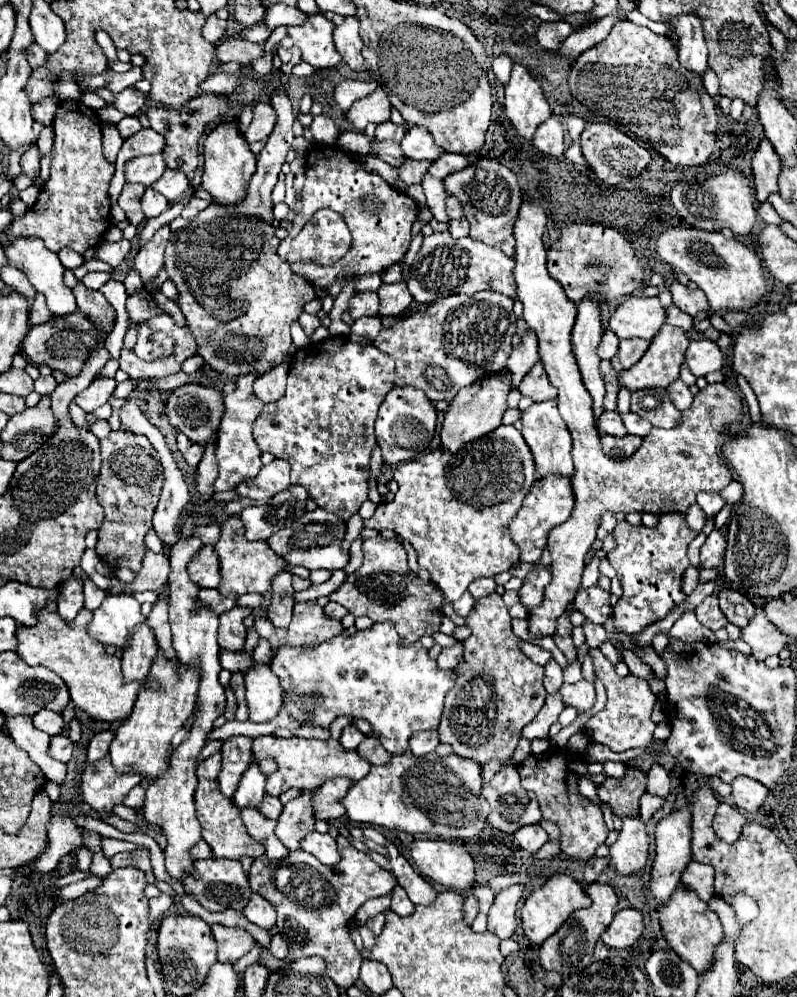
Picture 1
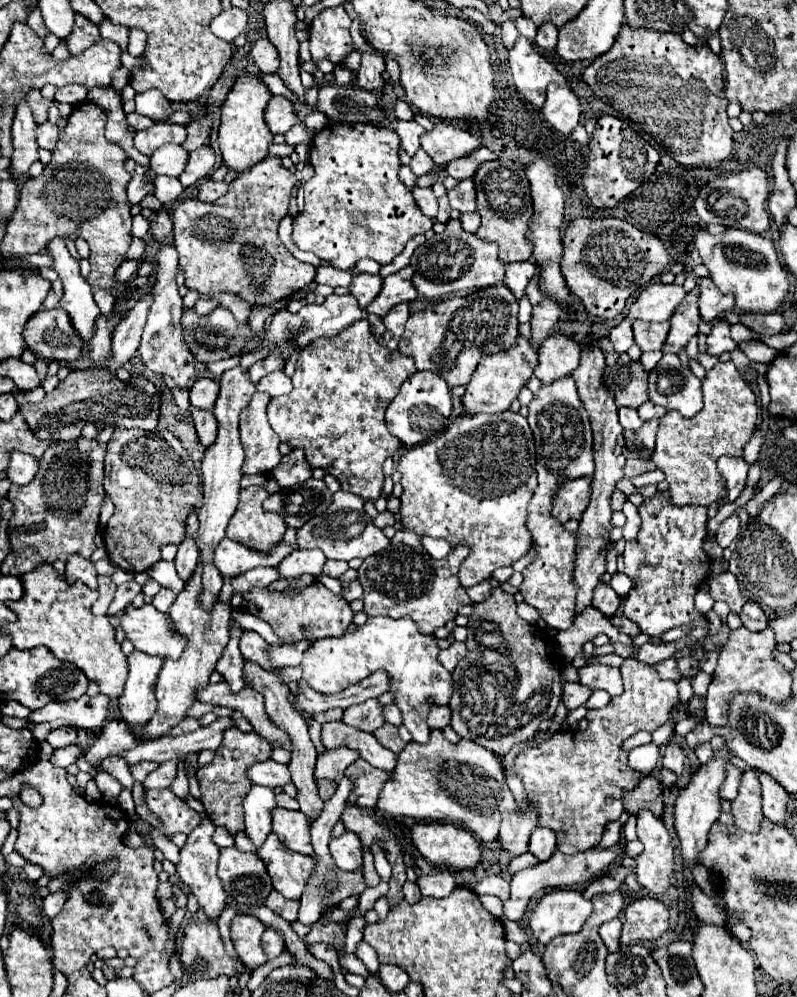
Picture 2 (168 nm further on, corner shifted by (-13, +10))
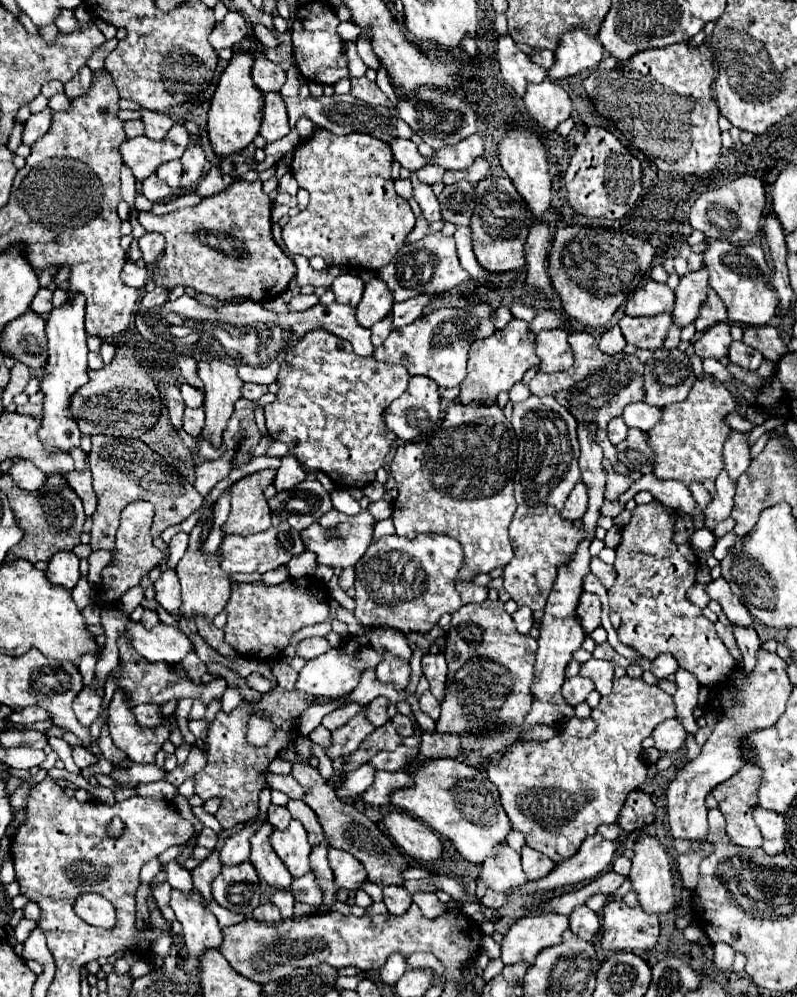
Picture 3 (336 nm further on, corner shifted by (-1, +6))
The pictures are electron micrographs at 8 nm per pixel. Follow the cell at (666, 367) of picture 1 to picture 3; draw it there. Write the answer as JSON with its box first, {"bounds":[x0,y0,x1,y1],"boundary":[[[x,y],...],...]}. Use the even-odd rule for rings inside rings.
{"bounds":[673,267,709,327],"boundary":[[[701,267],[699,271],[689,271],[679,279],[675,289],[675,309],[673,309],[673,323],[685,327],[697,319],[701,305],[705,303],[705,295],[709,293],[707,269]]]}

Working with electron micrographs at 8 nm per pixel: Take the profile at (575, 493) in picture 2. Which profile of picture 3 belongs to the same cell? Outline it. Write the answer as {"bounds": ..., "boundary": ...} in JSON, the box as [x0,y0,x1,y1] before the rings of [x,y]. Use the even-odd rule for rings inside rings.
{"bounds":[561,481,587,521],"boundary":[[[579,481],[579,483],[575,485],[575,489],[571,491],[571,495],[569,495],[569,499],[567,499],[567,503],[565,503],[561,515],[563,515],[565,519],[573,521],[573,519],[581,519],[581,517],[585,515],[585,509],[587,509],[585,485]]]}

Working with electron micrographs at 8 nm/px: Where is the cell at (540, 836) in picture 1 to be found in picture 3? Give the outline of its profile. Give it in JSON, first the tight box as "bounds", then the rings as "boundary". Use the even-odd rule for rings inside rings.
{"bounds":[521,845,555,881],"boundary":[[[527,845],[521,851],[521,861],[523,861],[523,871],[527,873],[529,881],[537,881],[537,879],[549,875],[549,871],[553,871],[553,867],[555,867],[555,863],[549,857],[545,857],[543,853],[539,853]]]}

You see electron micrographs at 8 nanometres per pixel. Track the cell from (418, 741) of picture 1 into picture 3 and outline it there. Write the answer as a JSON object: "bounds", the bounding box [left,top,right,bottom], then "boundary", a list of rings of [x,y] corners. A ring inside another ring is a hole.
{"bounds":[419,691,441,719],"boundary":[[[425,691],[425,693],[419,697],[419,703],[421,703],[421,709],[423,709],[427,715],[431,715],[433,719],[439,717],[441,707],[439,707],[439,701],[431,695],[431,691]]]}

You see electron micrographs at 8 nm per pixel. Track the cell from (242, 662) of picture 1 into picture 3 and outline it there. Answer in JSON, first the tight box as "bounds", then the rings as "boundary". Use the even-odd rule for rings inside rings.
{"bounds":[297,637,331,659],"boundary":[[[311,637],[311,639],[303,639],[297,647],[297,655],[305,657],[305,659],[315,659],[323,653],[327,653],[331,649],[329,641],[325,637]]]}

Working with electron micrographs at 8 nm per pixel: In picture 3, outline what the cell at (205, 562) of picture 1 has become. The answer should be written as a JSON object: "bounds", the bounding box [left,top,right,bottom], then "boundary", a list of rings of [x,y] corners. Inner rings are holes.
{"bounds":[219,523,305,573],"boundary":[[[279,523],[271,525],[267,531],[257,535],[227,535],[219,547],[223,561],[221,567],[229,573],[267,573],[271,569],[277,569],[285,563],[289,563],[295,555],[305,551],[305,545],[301,541],[299,531],[289,529],[289,525]]]}

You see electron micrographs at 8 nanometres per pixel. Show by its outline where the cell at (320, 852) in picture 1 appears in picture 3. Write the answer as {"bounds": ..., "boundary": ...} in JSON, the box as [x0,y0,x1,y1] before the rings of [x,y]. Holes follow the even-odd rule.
{"bounds":[329,849,367,891],"boundary":[[[329,849],[329,863],[335,873],[335,885],[345,891],[357,891],[363,889],[363,883],[367,881],[367,873],[363,865],[347,851],[341,849]]]}

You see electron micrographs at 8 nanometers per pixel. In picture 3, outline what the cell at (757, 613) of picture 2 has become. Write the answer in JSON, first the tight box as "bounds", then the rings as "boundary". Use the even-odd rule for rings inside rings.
{"bounds":[735,625,761,673],"boundary":[[[735,625],[735,639],[737,639],[737,645],[743,653],[741,669],[745,673],[749,673],[749,671],[753,671],[753,667],[757,663],[755,657],[757,657],[757,649],[761,647],[761,641],[759,641],[753,627],[739,627],[739,625]]]}

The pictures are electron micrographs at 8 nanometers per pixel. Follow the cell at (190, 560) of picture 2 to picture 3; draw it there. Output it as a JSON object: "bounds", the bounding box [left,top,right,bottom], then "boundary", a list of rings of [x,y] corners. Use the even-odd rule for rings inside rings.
{"bounds":[155,569,181,617],"boundary":[[[173,569],[165,571],[155,583],[155,601],[173,617],[181,617],[181,587]]]}

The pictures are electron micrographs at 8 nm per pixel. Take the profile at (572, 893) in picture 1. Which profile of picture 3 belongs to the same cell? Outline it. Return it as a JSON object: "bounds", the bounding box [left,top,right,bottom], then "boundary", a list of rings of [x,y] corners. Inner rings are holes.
{"bounds":[501,913,569,965],"boundary":[[[545,913],[537,917],[531,915],[519,919],[517,923],[511,925],[511,929],[503,937],[501,961],[505,965],[513,965],[519,961],[533,965],[541,949],[553,947],[563,941],[561,933],[567,927],[569,927],[569,919],[557,913]]]}

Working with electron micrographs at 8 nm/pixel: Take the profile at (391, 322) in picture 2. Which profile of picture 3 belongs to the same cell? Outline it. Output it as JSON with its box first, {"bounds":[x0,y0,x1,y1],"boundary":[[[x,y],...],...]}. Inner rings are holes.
{"bounds":[393,295,433,327],"boundary":[[[417,295],[403,303],[393,305],[393,327],[403,327],[413,323],[417,317],[423,315],[423,309],[429,307],[433,301],[433,295]]]}

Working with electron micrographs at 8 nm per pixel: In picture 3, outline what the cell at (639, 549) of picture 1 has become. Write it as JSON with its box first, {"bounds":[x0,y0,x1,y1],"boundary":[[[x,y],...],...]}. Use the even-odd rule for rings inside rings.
{"bounds":[609,501,737,687],"boundary":[[[659,501],[633,509],[633,517],[621,529],[621,543],[615,549],[617,579],[609,589],[609,603],[611,611],[623,619],[617,629],[623,645],[629,645],[649,661],[669,653],[677,659],[679,667],[693,673],[701,685],[715,687],[725,681],[737,661],[717,637],[715,625],[687,599],[687,589],[695,583],[697,557],[687,545],[673,545],[675,519],[677,511]]]}

